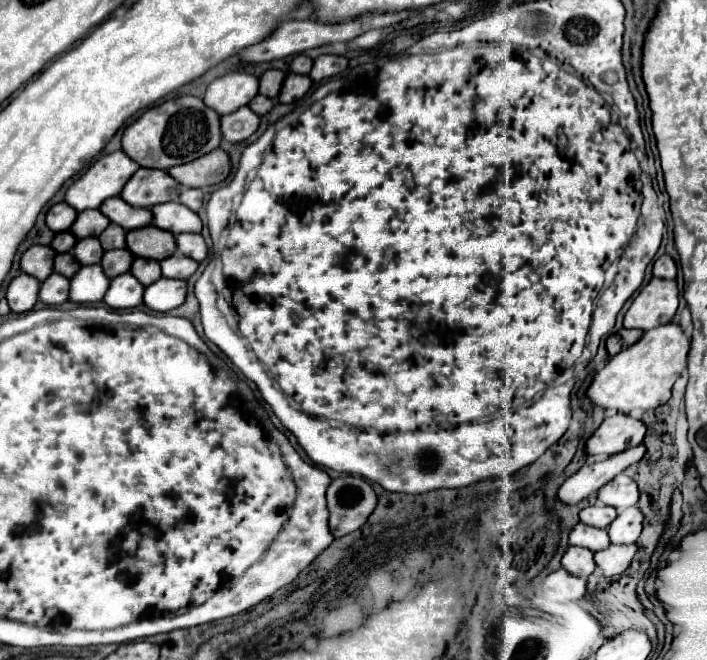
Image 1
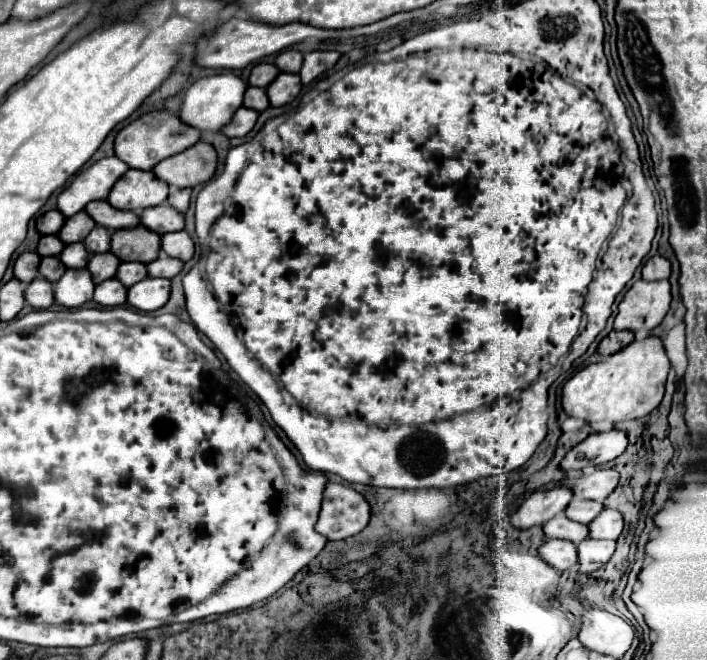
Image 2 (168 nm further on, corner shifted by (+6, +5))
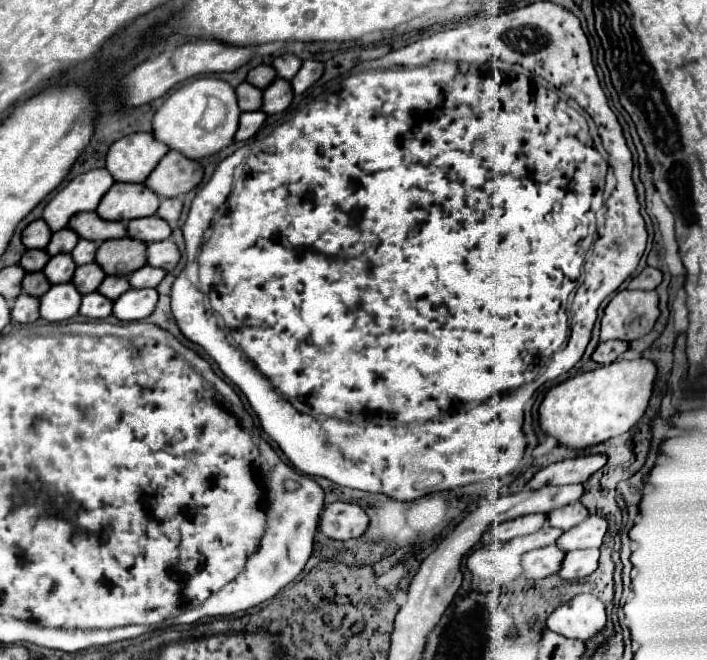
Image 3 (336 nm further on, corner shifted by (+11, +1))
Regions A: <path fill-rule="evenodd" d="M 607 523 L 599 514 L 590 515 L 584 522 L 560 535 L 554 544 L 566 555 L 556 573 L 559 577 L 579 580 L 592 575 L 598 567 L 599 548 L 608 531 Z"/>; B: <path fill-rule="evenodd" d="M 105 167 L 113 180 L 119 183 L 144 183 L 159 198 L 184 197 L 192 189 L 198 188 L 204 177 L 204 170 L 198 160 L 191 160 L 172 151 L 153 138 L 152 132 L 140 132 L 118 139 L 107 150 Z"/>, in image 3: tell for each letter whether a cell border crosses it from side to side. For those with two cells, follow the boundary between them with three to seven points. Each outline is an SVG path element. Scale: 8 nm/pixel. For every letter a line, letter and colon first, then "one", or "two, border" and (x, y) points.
A: two, border (598, 548), (569, 550), (566, 553)
B: two, border (170, 150), (158, 161), (144, 182)

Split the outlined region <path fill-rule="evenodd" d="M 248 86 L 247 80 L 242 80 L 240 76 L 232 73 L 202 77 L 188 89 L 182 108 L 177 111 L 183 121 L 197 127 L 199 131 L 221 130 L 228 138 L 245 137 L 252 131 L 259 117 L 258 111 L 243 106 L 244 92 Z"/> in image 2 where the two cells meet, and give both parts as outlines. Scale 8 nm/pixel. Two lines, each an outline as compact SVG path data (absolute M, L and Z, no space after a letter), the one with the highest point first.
M232 73L202 77L188 89L182 108L177 111L183 121L192 127L197 127L199 131L221 130L226 123L230 122L234 112L243 106L244 92L248 86L247 80L242 80L240 76Z
M240 106L234 116L230 119L226 126L221 128L223 135L228 138L245 137L252 131L255 126L256 120L258 120L259 112L254 109L249 109L246 106Z

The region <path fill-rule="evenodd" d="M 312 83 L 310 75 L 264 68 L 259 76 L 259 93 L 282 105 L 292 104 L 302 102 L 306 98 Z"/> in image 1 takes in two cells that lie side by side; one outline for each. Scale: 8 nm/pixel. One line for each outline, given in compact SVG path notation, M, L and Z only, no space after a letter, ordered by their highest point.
M264 68L262 74L259 76L259 93L261 96L272 98L277 101L277 97L282 89L284 79L287 73L282 70L275 70L274 68Z
M288 72L277 97L277 103L283 105L302 102L306 98L306 93L309 92L312 83L313 80L310 79L310 75Z

